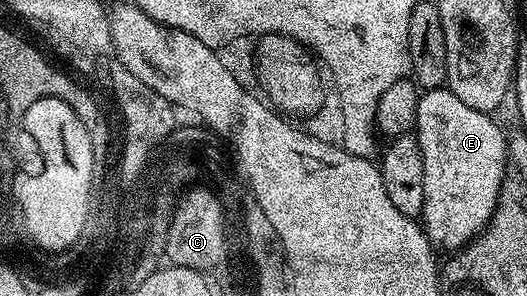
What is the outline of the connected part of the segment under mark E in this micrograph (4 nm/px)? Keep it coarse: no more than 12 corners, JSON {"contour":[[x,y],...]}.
{"contour":[[447,88],[419,100],[420,221],[456,252],[507,177],[493,114]]}

